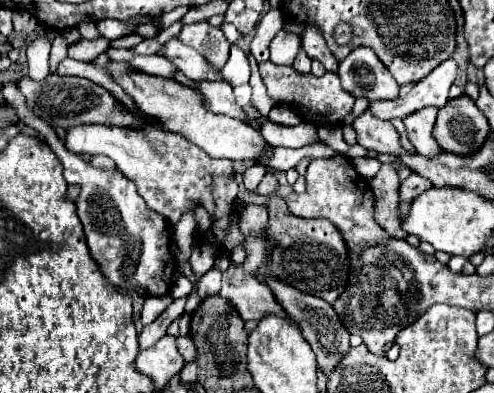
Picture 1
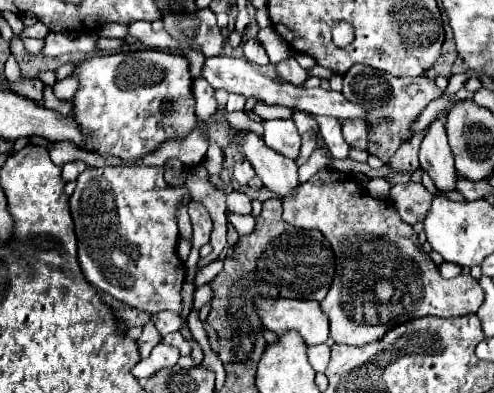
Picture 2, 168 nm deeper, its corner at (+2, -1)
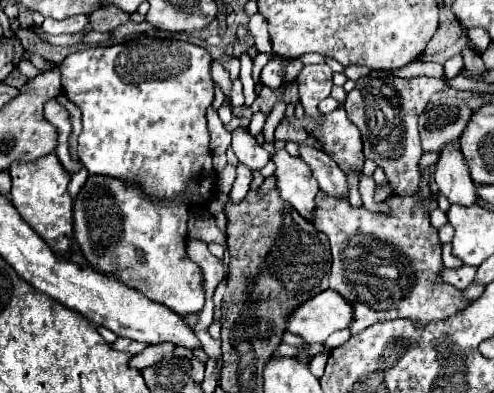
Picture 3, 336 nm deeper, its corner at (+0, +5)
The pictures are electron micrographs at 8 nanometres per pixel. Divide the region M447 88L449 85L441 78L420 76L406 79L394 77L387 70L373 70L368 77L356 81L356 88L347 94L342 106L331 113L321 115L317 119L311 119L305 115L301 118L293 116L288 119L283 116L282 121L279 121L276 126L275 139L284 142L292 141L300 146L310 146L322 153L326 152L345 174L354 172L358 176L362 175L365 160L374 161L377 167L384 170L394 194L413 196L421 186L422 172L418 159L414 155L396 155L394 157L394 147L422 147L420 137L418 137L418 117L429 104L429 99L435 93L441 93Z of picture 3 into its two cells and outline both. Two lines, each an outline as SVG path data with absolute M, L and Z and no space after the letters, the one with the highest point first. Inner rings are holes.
M373 70L368 77L358 79L356 88L347 94L342 106L347 113L348 119L360 130L365 160L374 161L377 167L384 170L394 194L403 196L416 194L421 186L422 174L418 159L414 155L396 155L394 157L394 147L422 147L420 137L418 137L418 117L420 117L426 105L429 104L429 99L435 93L441 93L447 88L449 88L449 85L441 78L420 76L406 79L394 77L387 70Z
M343 106L334 109L327 115L321 115L317 119L311 119L305 115L301 118L293 116L288 119L283 116L282 121L279 121L276 126L275 137L280 141L292 141L300 146L310 146L322 151L322 153L326 152L345 174L351 172L358 174L358 176L363 174L365 157L362 136L358 127L348 119Z

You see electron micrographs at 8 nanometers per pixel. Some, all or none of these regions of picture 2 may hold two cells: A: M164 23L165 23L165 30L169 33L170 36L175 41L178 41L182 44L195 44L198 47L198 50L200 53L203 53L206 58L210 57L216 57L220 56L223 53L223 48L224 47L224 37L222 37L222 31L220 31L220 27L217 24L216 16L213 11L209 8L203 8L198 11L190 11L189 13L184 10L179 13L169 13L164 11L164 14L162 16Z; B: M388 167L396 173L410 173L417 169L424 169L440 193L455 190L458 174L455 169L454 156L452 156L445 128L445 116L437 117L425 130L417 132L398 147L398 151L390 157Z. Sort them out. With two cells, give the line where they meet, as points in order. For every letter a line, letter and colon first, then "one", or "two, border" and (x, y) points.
A: one
B: two, border (425, 130), (419, 142), (419, 168)

